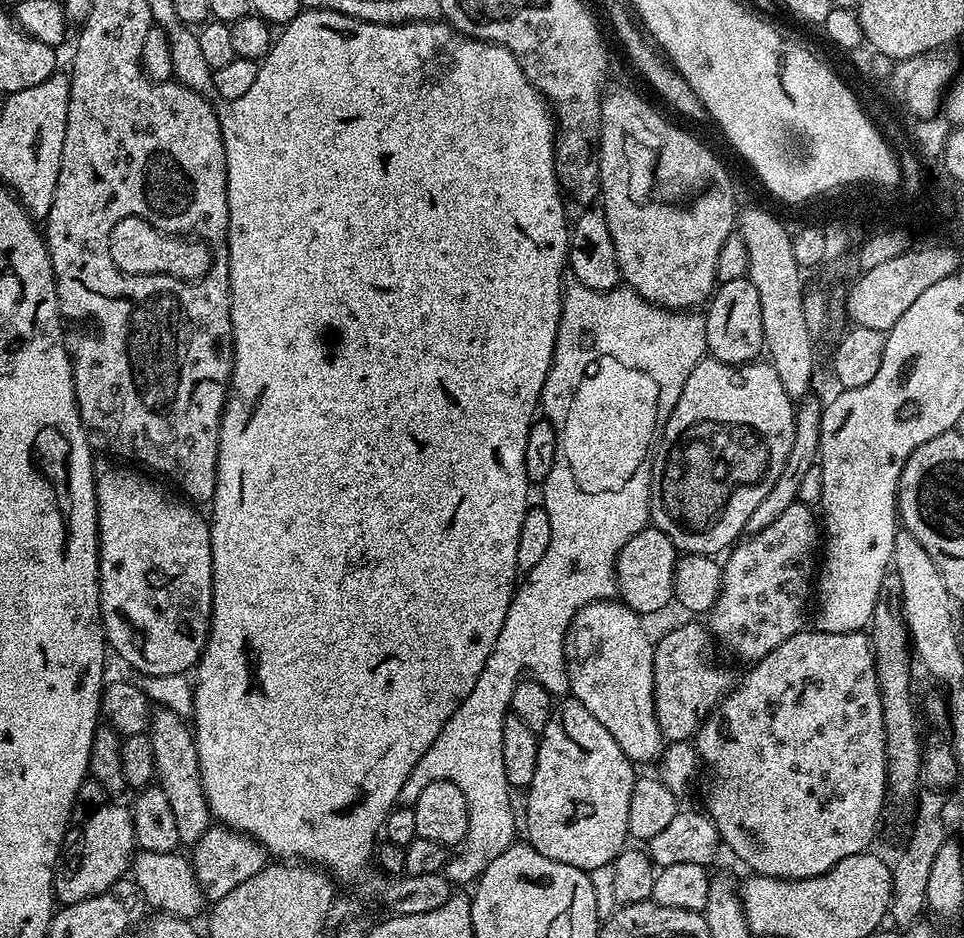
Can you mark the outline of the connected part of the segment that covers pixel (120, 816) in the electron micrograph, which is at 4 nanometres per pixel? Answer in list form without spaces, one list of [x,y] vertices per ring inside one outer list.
[[[106,802],[65,834],[54,881],[54,896],[61,905],[94,898],[108,892],[114,882],[125,879],[137,851],[136,834],[131,807],[116,803],[120,802]]]

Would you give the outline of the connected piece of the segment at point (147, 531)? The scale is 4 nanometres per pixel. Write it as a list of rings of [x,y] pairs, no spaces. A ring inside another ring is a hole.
[[[100,458],[92,465],[96,479],[96,535],[100,553],[100,620],[104,624],[104,639],[107,647],[112,648],[132,668],[137,668],[140,676],[161,676],[162,674],[188,674],[200,663],[204,646],[208,643],[208,631],[212,625],[212,551],[210,550],[209,521],[195,512],[191,503],[185,502],[179,495],[171,496],[163,492],[152,480],[143,476],[143,471],[135,472],[132,468],[123,468],[123,463],[107,464],[107,459]]]

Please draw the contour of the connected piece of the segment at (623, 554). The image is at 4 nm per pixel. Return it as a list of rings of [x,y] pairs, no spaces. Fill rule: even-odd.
[[[654,526],[643,528],[634,538],[622,546],[616,559],[616,587],[619,599],[627,608],[632,608],[641,617],[648,618],[651,612],[660,612],[674,597],[674,570],[678,559],[678,549],[670,542],[662,530]]]

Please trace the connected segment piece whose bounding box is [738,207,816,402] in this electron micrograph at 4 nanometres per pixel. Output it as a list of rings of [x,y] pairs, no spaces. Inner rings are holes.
[[[744,208],[738,212],[738,231],[742,242],[746,242],[746,254],[748,255],[747,280],[752,283],[754,290],[758,290],[758,302],[762,302],[762,330],[764,331],[764,347],[767,359],[770,361],[778,378],[782,381],[782,390],[793,402],[799,402],[813,391],[812,375],[816,372],[816,352],[814,342],[806,330],[805,313],[802,310],[803,294],[806,283],[800,275],[802,269],[794,258],[794,246],[792,245],[792,232],[784,229],[784,224],[772,212],[764,208]]]

